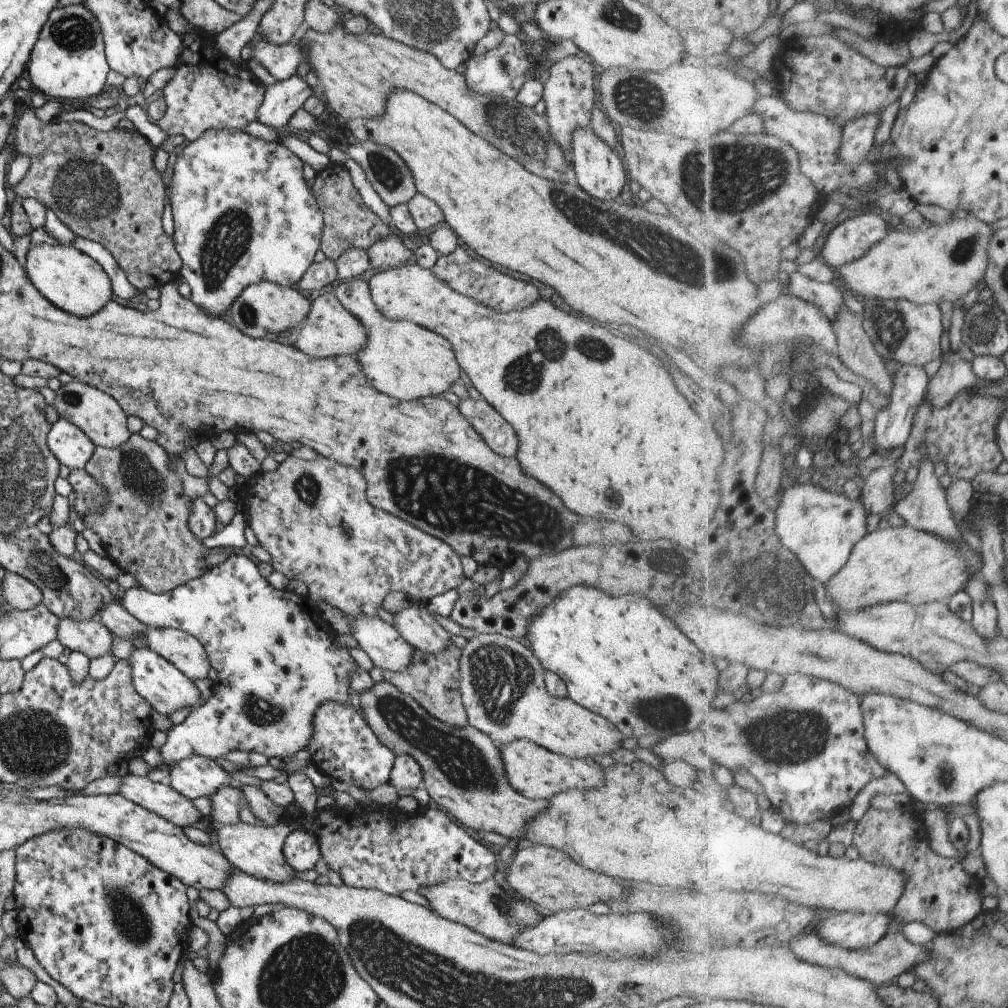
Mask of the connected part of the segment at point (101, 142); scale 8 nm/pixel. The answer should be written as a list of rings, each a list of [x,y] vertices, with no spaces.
[[[31,108],[25,109],[25,112],[19,116],[15,126],[16,132],[13,140],[14,151],[16,155],[21,153],[30,158],[30,167],[25,176],[18,182],[17,186],[11,188],[17,197],[19,196],[21,199],[33,197],[43,206],[50,208],[54,212],[54,215],[59,218],[75,237],[83,237],[104,246],[110,252],[110,255],[117,261],[119,268],[121,268],[126,276],[127,282],[140,292],[142,292],[145,287],[159,289],[164,284],[173,282],[176,277],[179,276],[182,265],[181,259],[179,258],[178,252],[175,250],[172,237],[162,231],[163,200],[165,200],[165,194],[167,193],[163,185],[163,173],[159,173],[155,167],[153,167],[154,148],[142,134],[139,134],[133,128],[131,130],[121,130],[119,127],[102,132],[77,121],[61,122],[53,119],[48,123],[44,123],[35,117]]]

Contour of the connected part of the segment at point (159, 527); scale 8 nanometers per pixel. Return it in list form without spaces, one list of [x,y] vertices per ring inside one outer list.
[[[130,434],[127,442],[117,448],[94,447],[94,452],[83,468],[106,493],[106,503],[95,512],[82,516],[85,528],[90,528],[100,540],[105,556],[127,573],[136,584],[153,594],[169,592],[208,571],[203,560],[205,547],[188,529],[190,500],[184,495],[182,482],[170,467],[168,454],[155,441]]]

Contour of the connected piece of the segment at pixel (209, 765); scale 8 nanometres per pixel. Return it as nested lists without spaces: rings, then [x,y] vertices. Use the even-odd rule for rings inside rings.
[[[193,756],[181,759],[168,772],[169,781],[166,783],[189,800],[199,797],[210,797],[221,787],[234,783],[231,775],[215,759]]]

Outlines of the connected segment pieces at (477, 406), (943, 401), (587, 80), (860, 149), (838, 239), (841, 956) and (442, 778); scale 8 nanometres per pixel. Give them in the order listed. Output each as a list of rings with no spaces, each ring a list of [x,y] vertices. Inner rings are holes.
[[[468,396],[460,399],[457,408],[496,455],[516,456],[518,442],[513,429],[485,399],[473,400]]]
[[[951,351],[951,359],[942,358],[941,368],[932,377],[926,400],[935,409],[944,409],[957,400],[959,395],[979,386],[979,378],[972,364]]]
[[[582,55],[570,56],[555,60],[552,66],[549,66],[549,78],[544,82],[542,90],[542,98],[545,101],[544,117],[546,118],[548,129],[550,130],[550,137],[559,145],[560,152],[563,151],[565,156],[569,155],[569,146],[571,140],[571,133],[579,127],[589,127],[590,114],[592,106],[595,103],[595,80],[596,76],[593,74],[593,62]]]
[[[867,113],[845,124],[840,159],[852,165],[867,158],[873,150],[879,124],[879,113]]]
[[[880,213],[855,215],[829,232],[821,249],[821,259],[836,271],[854,263],[890,234],[889,227]]]
[[[813,929],[810,934],[801,934],[790,942],[791,950],[800,960],[827,968],[839,967],[853,976],[870,980],[877,986],[895,981],[899,974],[915,969],[930,959],[930,950],[925,945],[913,944],[902,931],[887,933],[877,944],[865,950],[850,951],[825,942]]]
[[[374,683],[373,688],[355,695],[355,704],[366,725],[375,733],[377,740],[395,755],[409,755],[417,761],[423,774],[427,794],[440,809],[477,832],[495,832],[505,838],[524,838],[526,826],[541,811],[548,807],[547,799],[528,799],[519,794],[509,783],[503,768],[500,750],[484,732],[467,724],[464,727],[450,727],[433,718],[409,695],[403,694],[391,683]]]

